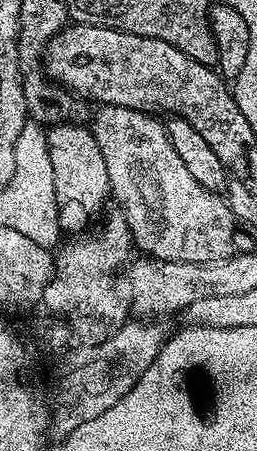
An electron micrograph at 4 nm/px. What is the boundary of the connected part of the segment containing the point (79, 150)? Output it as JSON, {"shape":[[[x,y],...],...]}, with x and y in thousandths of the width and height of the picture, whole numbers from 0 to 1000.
{"shape":[[[339,277],[195,279],[183,286],[183,322],[191,355],[206,361],[206,417],[222,421],[230,497],[265,519],[292,521],[335,510],[405,470],[401,452],[432,437],[409,350],[393,344],[393,326],[377,326],[366,293]]]}

